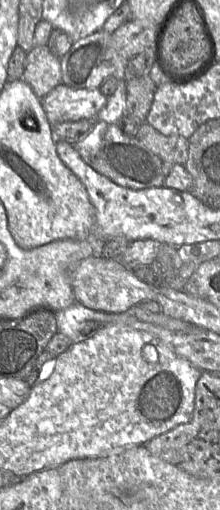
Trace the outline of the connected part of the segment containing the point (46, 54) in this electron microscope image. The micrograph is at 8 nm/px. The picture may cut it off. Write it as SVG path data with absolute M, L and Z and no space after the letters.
M47 45L34 46L26 55L22 79L42 98L53 88L62 84L60 58Z

